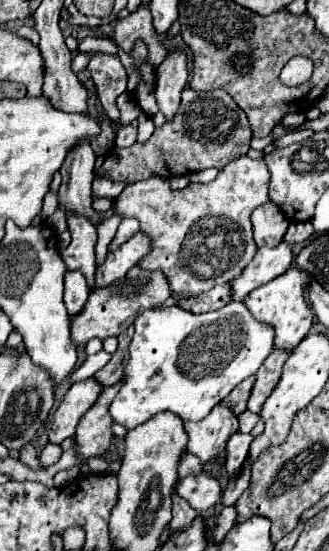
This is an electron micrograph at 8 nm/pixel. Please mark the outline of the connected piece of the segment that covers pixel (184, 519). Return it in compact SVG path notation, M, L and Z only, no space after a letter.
M173 494L173 520L169 524L169 534L187 530L195 518L197 518L197 512L187 502L183 502L181 496Z

